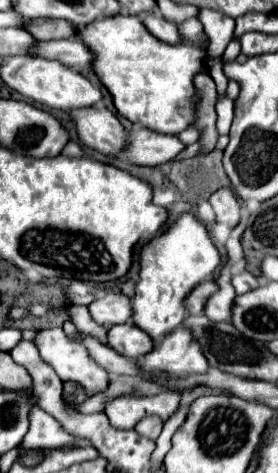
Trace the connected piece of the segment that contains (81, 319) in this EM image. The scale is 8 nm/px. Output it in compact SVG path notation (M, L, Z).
M70 304L70 306L66 306L64 310L66 310L66 314L70 316L72 324L74 324L80 332L92 334L92 336L96 336L98 340L102 340L102 342L106 344L106 328L100 326L100 324L96 324L96 322L92 320L92 316L88 314L88 308L86 308L86 306Z

